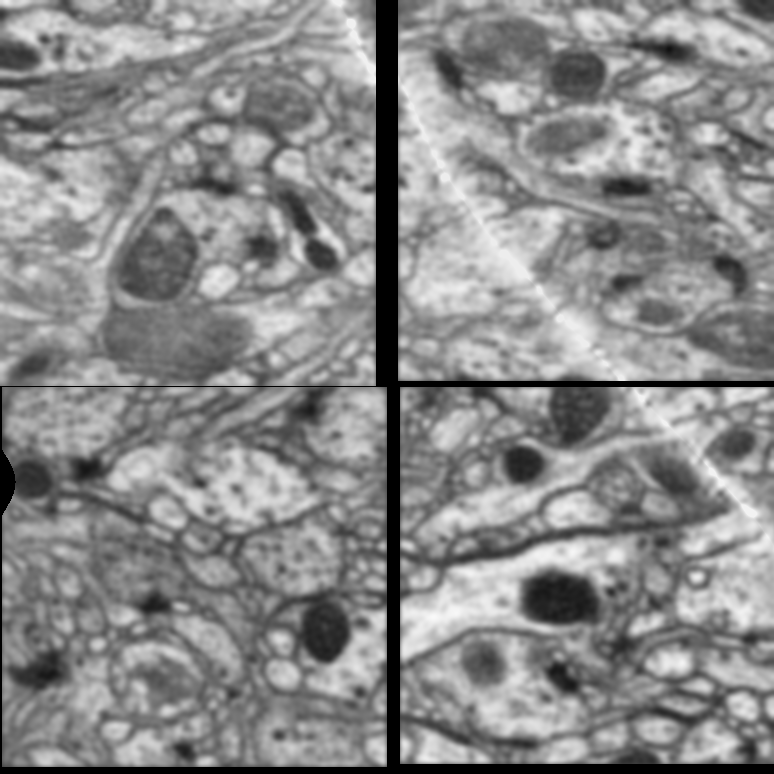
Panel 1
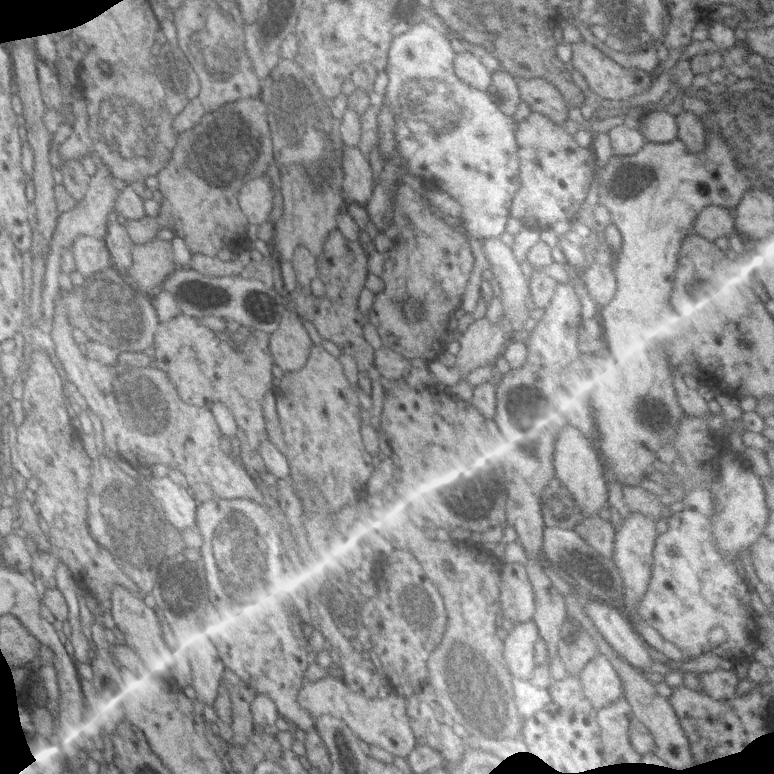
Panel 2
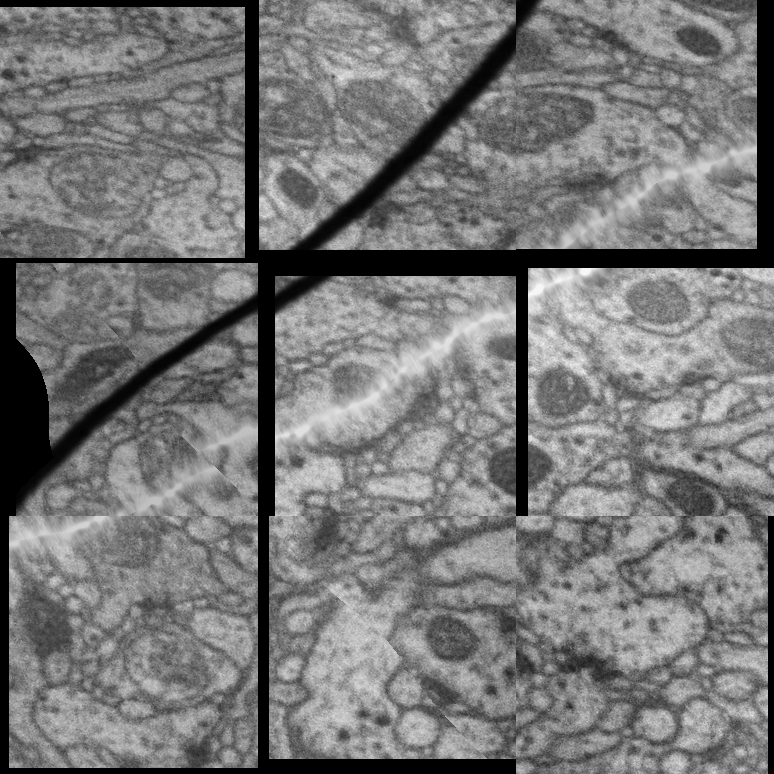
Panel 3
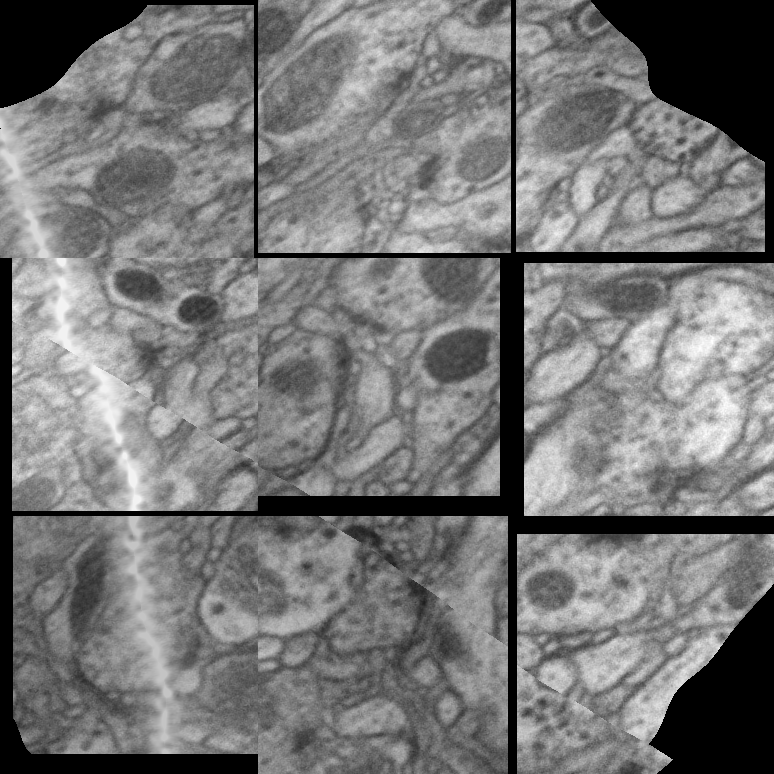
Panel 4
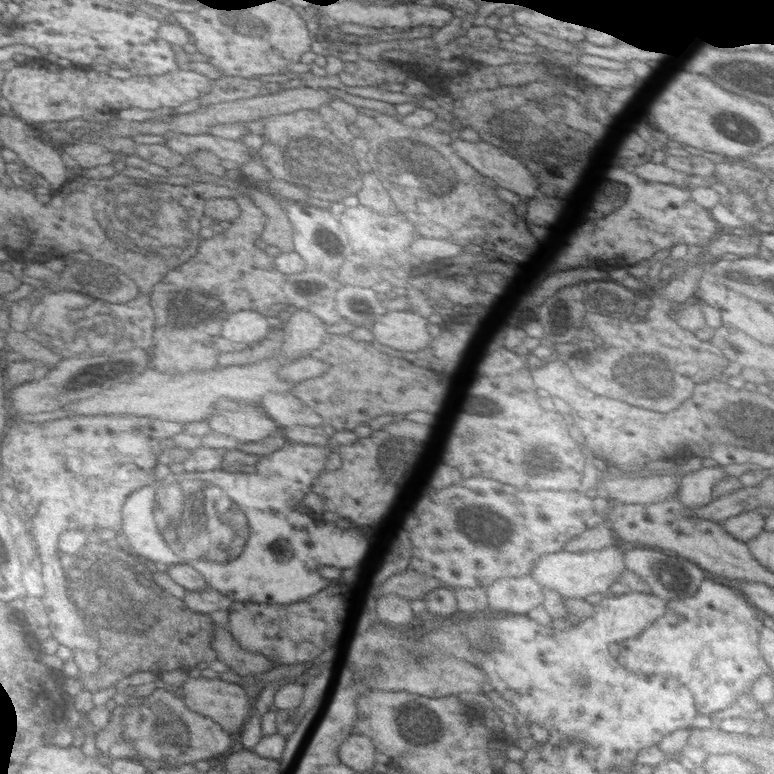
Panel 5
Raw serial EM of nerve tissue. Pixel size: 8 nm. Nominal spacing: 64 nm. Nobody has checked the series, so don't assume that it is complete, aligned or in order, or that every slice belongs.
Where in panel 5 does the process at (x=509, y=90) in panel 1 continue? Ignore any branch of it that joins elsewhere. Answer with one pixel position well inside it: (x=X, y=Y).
(x=489, y=160)

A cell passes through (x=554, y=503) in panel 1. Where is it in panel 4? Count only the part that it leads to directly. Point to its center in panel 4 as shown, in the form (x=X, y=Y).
(x=557, y=374)

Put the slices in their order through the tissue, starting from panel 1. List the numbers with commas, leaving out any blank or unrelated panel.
1, 2, 4, 3, 5

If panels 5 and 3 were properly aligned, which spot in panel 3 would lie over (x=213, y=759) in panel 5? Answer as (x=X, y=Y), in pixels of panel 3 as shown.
(x=227, y=694)

